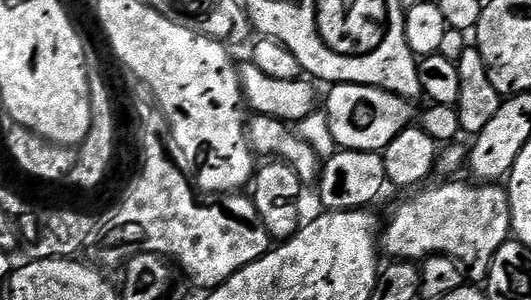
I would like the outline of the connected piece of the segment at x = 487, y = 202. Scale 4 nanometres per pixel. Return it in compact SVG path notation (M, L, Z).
M471 183L440 184L426 192L417 191L412 194L417 196L402 201L383 225L383 251L385 248L400 262L423 262L429 256L449 256L464 265L469 281L487 281L496 251L512 236L512 211L508 193L499 183Z

